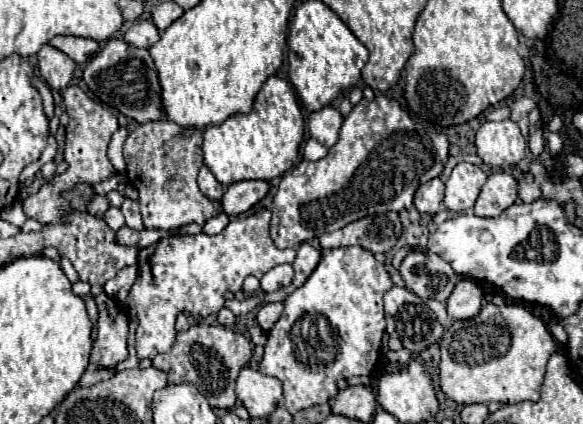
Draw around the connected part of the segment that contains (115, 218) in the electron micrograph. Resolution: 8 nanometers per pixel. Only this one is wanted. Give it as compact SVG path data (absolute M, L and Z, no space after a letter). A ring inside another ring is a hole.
M109 207L107 213L103 215L103 219L107 221L107 225L109 225L111 229L121 229L121 227L125 225L125 217L123 217L121 209L117 209L117 207Z

